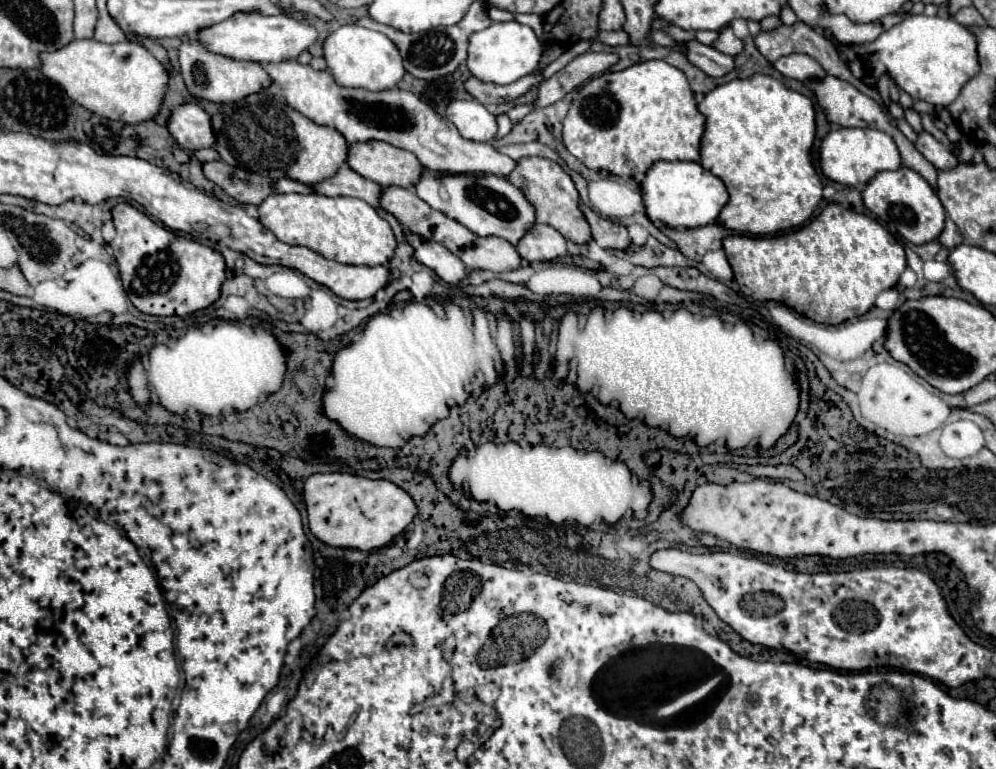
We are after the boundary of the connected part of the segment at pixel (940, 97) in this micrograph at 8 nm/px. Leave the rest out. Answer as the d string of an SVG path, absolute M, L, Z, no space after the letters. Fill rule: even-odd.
M913 15L891 27L877 41L867 45L841 45L841 59L849 65L853 75L867 85L889 71L897 85L913 99L923 99L935 107L951 105L961 93L963 85L979 73L977 39L975 35L955 19Z

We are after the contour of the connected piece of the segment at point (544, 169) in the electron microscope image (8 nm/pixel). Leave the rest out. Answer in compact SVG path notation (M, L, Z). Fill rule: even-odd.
M523 157L517 161L517 167L507 175L507 181L519 187L525 199L535 207L535 221L547 223L555 227L565 239L583 245L591 239L589 223L579 211L579 193L571 181L571 177L551 159L543 157Z

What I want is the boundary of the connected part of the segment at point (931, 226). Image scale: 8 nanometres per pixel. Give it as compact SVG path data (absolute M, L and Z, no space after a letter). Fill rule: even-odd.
M901 167L897 171L881 171L867 183L863 201L871 213L875 213L885 223L893 223L897 233L913 245L935 241L945 227L945 209L935 189L917 171L907 167Z

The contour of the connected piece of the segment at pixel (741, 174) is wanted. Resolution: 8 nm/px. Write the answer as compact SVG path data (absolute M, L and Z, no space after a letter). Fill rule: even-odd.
M757 73L757 75L749 77L749 79L733 79L729 83L723 83L719 87L715 87L699 103L699 111L705 115L705 133L703 133L703 139L701 139L701 167L705 167L707 171L711 171L719 179L723 179L723 183L727 185L727 191L729 191L729 203L723 207L723 211L719 215L719 221L725 223L725 227L731 229L731 231L753 233L753 235L771 235L771 233L777 233L777 231L783 231L783 229L789 229L789 227L803 225L813 215L819 201L823 199L823 193L821 193L823 183L821 183L819 173L817 173L817 169L813 165L813 143L815 143L815 129L817 129L813 101L809 97L785 87L783 81L779 81L779 79L771 77L771 75Z

